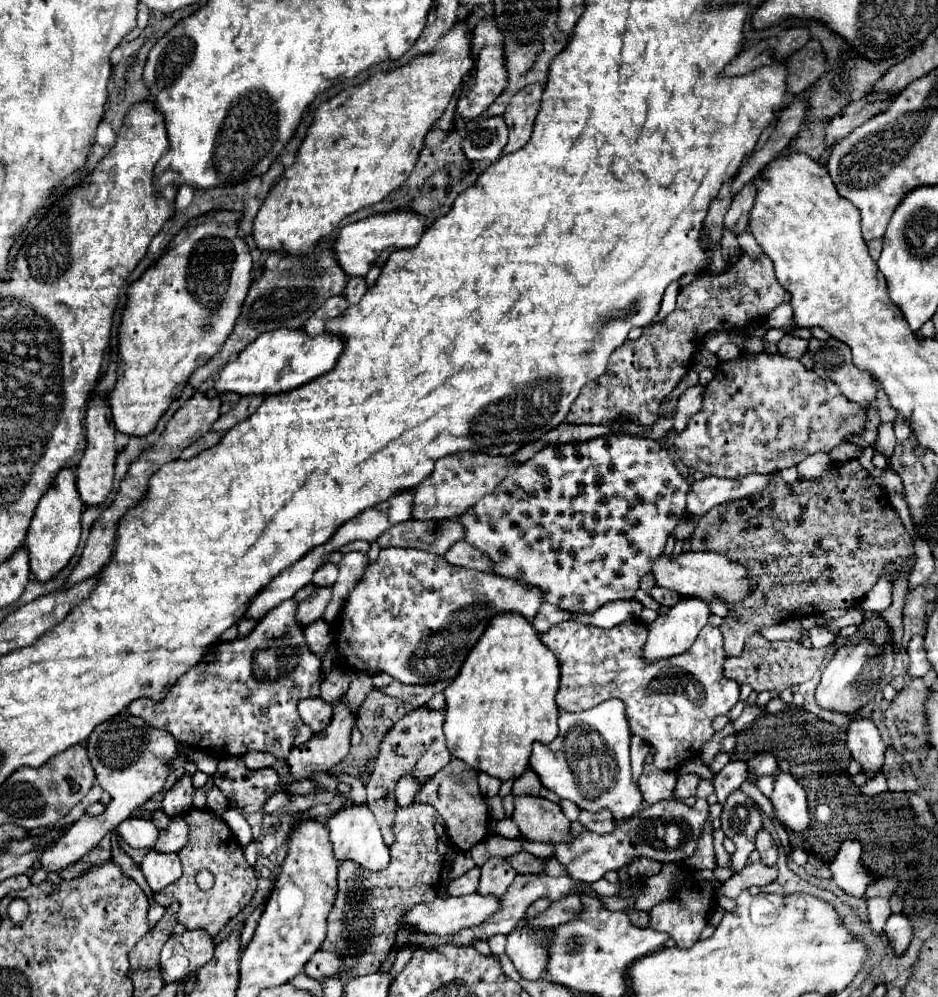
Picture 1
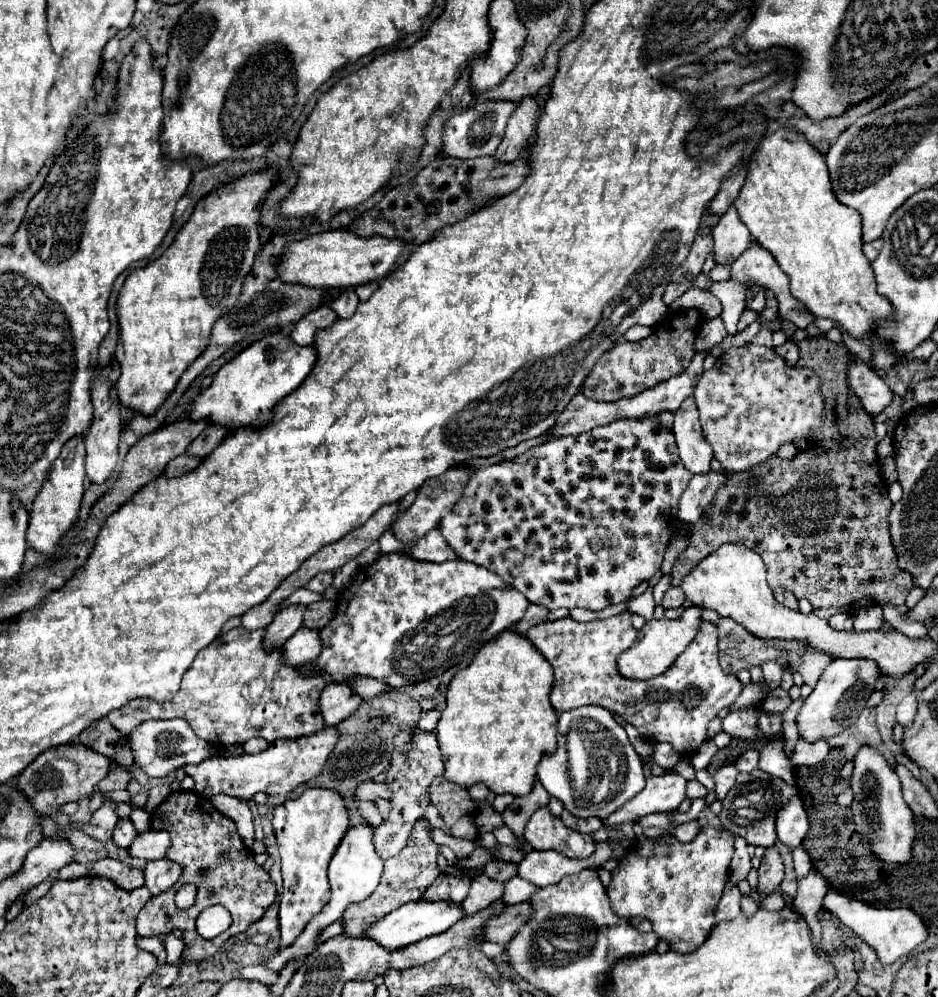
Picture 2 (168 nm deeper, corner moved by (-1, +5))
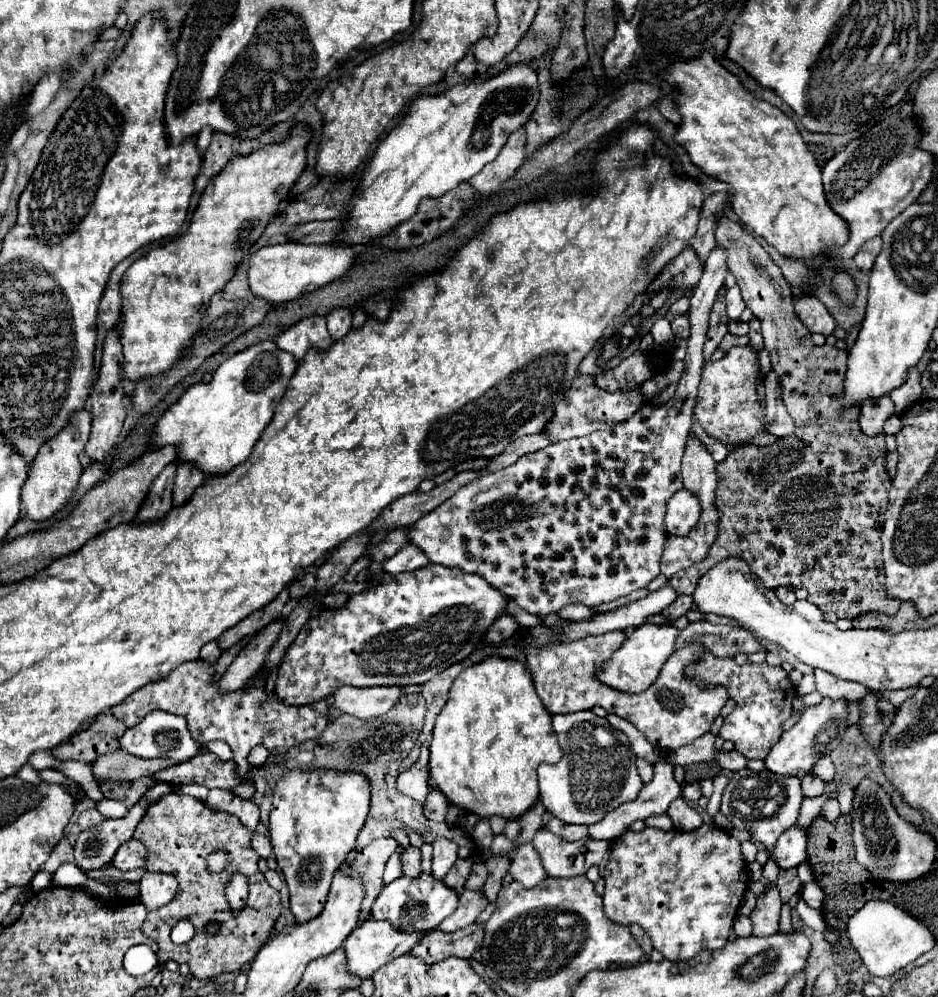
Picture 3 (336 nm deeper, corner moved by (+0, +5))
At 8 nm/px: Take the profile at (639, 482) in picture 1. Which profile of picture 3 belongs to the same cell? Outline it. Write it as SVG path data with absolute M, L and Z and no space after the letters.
M715 248L707 258L703 276L691 298L691 336L687 340L685 370L675 396L669 402L663 406L647 404L631 420L617 424L615 428L549 444L531 456L519 458L511 468L503 468L463 486L447 502L435 508L435 512L429 512L409 526L409 544L417 546L433 564L479 574L489 586L509 596L531 614L551 614L565 604L585 604L593 608L601 602L627 596L637 588L647 588L659 574L659 560L667 540L667 530L663 528L667 500L683 488L681 458L691 434L709 314L727 272L725 252Z

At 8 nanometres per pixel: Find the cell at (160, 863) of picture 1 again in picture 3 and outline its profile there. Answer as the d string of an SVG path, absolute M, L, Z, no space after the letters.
M145 872L143 880L139 882L139 902L147 910L157 910L157 908L169 904L175 894L177 894L175 876Z

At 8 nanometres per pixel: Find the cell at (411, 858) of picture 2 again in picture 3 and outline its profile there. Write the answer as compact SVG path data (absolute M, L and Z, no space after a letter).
M409 846L401 852L403 856L403 874L405 876L419 876L421 874L421 852L415 846Z

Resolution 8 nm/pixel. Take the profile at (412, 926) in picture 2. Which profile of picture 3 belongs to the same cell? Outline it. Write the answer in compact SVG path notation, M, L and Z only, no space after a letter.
M367 920L367 924L359 924L351 936L345 940L343 950L347 956L347 972L357 976L357 978L371 978L373 972L377 968L381 968L383 964L387 964L389 960L395 960L403 954L407 954L423 936L403 936L403 932L395 932L395 928L391 928L391 924L383 924L377 920Z

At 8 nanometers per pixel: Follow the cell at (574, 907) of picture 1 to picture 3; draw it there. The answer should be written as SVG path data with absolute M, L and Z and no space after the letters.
M471 924L471 928L461 928L459 932L445 934L441 930L425 936L409 954L425 964L437 964L449 956L471 958L471 954L483 944L483 926Z

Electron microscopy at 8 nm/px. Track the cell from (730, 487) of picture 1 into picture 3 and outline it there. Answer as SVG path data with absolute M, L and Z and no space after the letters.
M679 490L671 500L667 502L667 514L665 514L665 528L671 536L687 536L689 530L699 520L699 500L691 496L687 490Z

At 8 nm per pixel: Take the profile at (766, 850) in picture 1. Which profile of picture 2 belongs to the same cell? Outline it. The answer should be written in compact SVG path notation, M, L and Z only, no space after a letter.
M776 846L766 848L766 852L762 856L762 864L758 868L758 874L760 874L758 892L770 894L782 882L782 878L784 878L784 862L782 862L782 856L778 854Z

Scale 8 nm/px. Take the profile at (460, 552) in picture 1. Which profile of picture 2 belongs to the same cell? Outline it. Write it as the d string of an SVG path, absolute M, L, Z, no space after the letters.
M434 528L424 538L420 538L410 554L416 556L416 560L428 560L428 562L448 562L448 560L458 560L460 558L448 546L448 542L444 540L444 536L440 534L438 528Z

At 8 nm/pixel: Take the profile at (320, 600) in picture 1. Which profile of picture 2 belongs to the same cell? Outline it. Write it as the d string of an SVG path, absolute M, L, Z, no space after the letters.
M294 604L278 612L272 620L272 624L266 628L266 648L272 650L276 646L282 646L304 622L304 604Z

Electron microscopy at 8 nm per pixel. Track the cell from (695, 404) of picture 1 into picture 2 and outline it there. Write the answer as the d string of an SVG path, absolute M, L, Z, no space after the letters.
M688 396L682 406L674 412L674 438L676 446L680 450L680 458L684 466L692 474L706 474L710 470L712 460L712 448L708 448L708 442L702 436L702 428L698 422L698 408L694 402L694 396Z

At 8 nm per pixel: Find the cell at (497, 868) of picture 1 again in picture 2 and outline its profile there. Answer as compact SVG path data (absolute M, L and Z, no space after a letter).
M486 874L474 876L470 894L462 902L464 914L470 916L470 914L474 914L478 910L484 910L488 904L492 904L494 900L502 898L502 894L504 894L504 882L498 882L494 878L488 878Z

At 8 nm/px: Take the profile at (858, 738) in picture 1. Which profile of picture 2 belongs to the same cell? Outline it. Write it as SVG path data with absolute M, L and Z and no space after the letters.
M864 746L858 750L854 758L854 774L852 774L852 790L854 790L854 822L858 832L862 832L872 842L872 852L884 862L904 864L910 860L912 840L916 836L914 830L914 814L902 798L900 780L896 772L888 766L886 758L876 752L872 746Z

